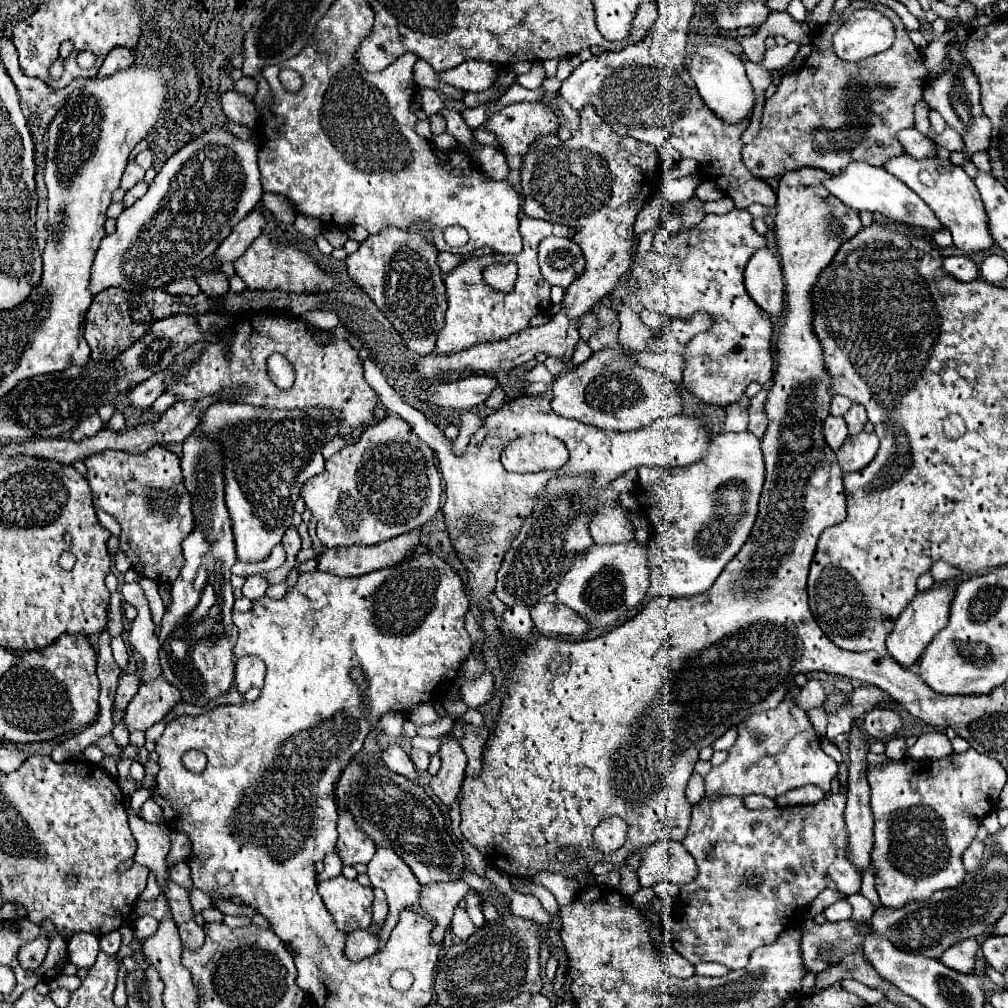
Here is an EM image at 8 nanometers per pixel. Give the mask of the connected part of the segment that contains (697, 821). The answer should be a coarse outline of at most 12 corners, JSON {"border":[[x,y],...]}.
{"border":[[844,793],[702,797],[672,949],[748,965],[826,889],[860,893]]}

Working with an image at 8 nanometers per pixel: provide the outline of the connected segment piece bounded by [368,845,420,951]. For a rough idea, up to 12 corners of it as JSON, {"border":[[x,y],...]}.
{"border":[[376,845],[368,863],[372,887],[384,889],[390,913],[386,945],[400,911],[418,905],[420,883],[392,851]]}

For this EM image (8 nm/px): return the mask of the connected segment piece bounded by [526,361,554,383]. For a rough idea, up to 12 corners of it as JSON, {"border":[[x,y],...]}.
{"border":[[542,361],[526,375],[528,383],[550,383],[554,377]]}

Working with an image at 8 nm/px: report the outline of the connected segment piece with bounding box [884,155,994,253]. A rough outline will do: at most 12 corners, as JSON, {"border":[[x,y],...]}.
{"border":[[890,159],[886,171],[920,195],[954,245],[994,239],[974,181],[948,159]]}

